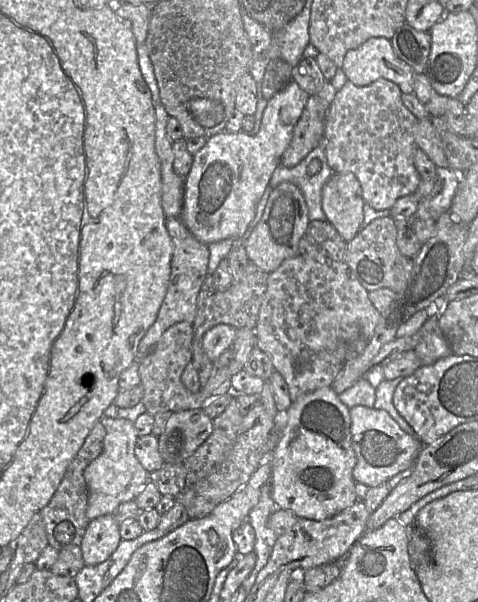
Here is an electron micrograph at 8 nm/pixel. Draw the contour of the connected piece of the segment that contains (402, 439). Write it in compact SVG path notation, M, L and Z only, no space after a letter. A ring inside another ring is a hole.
M362 405L350 409L352 446L356 455L353 478L368 487L387 483L395 475L410 471L424 446L414 435L404 432L384 410Z

